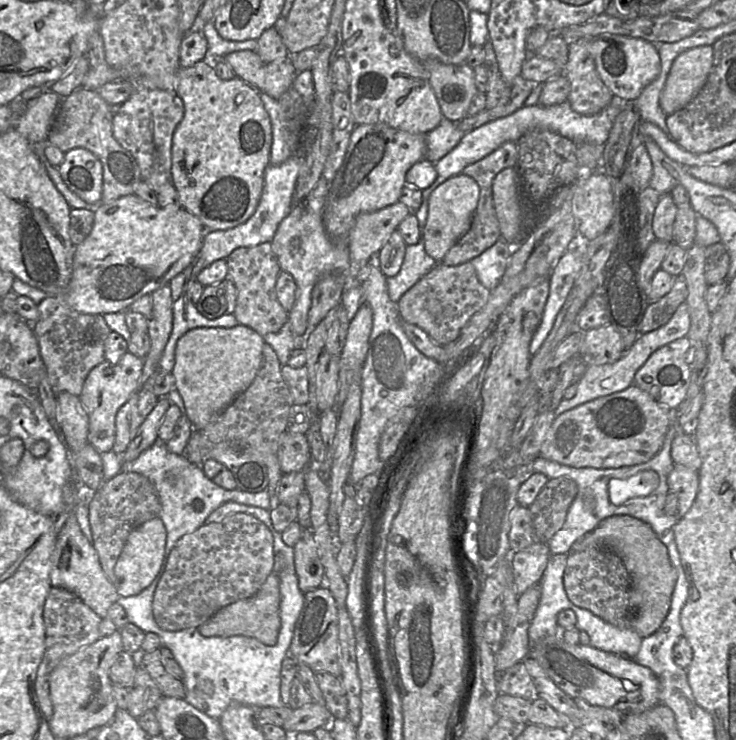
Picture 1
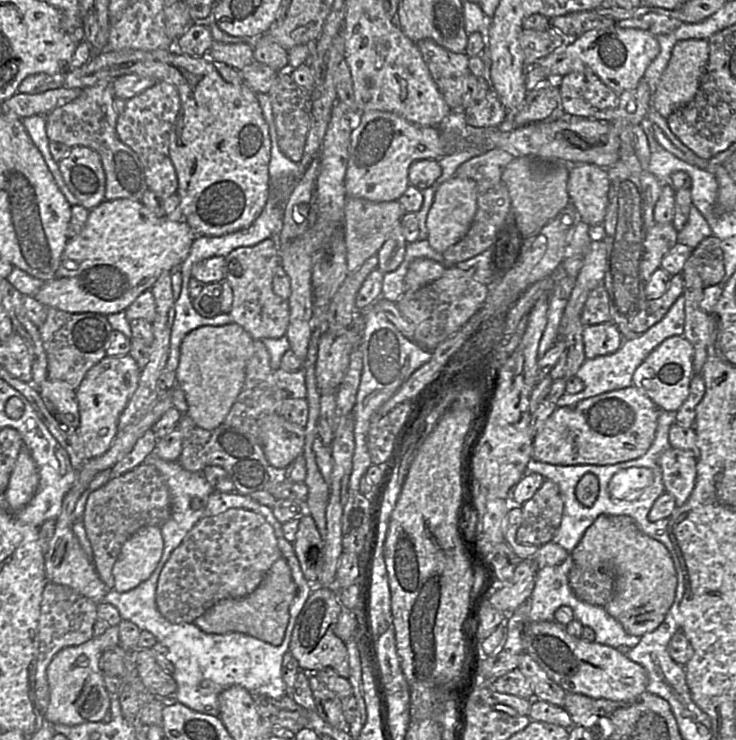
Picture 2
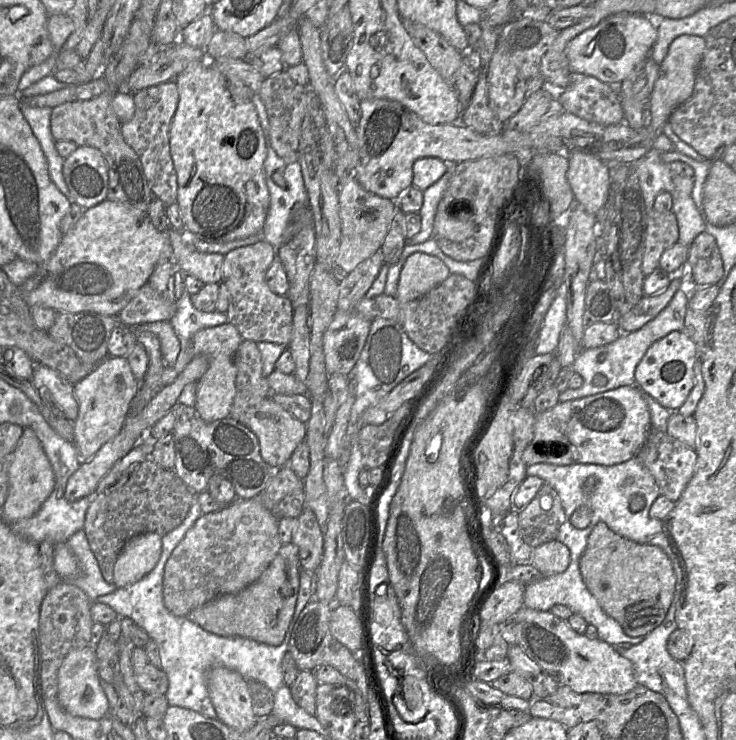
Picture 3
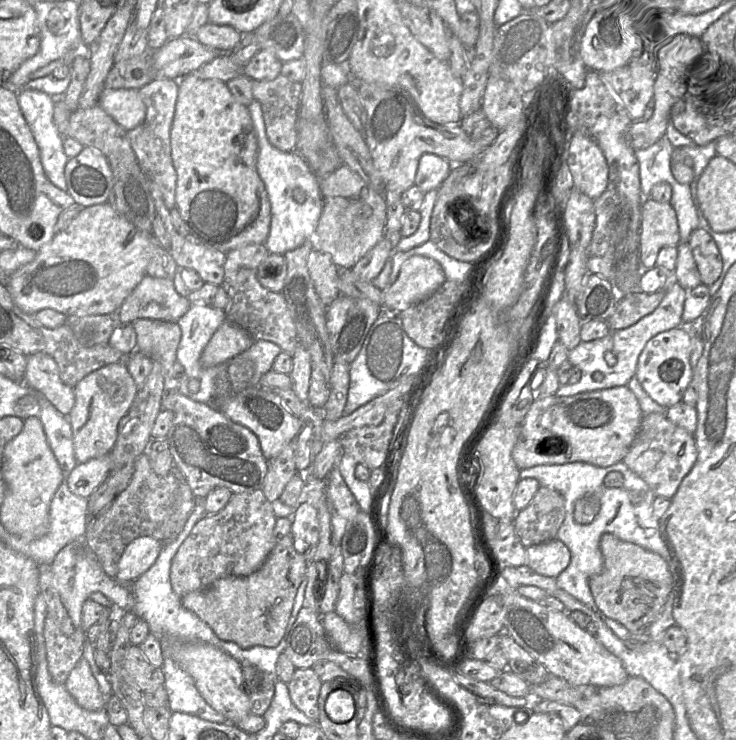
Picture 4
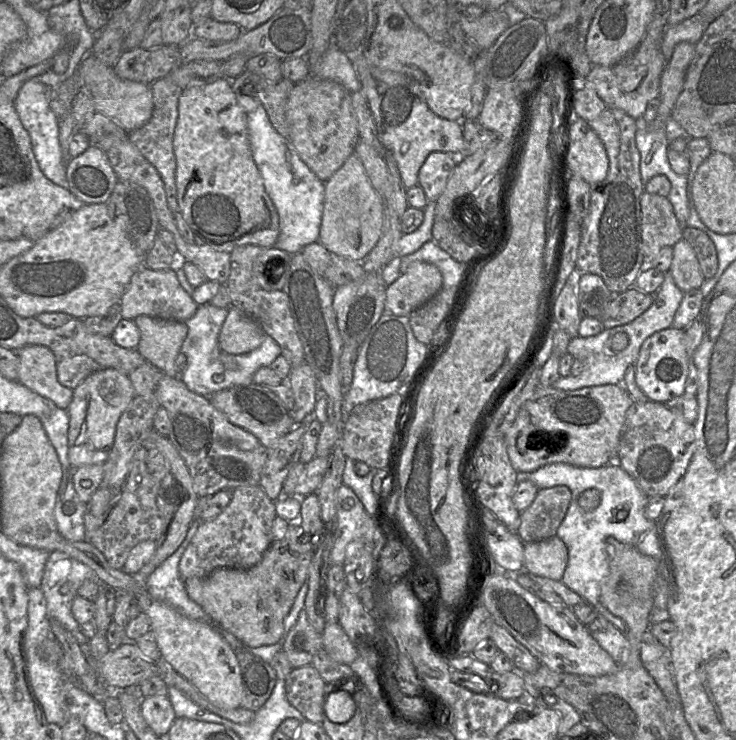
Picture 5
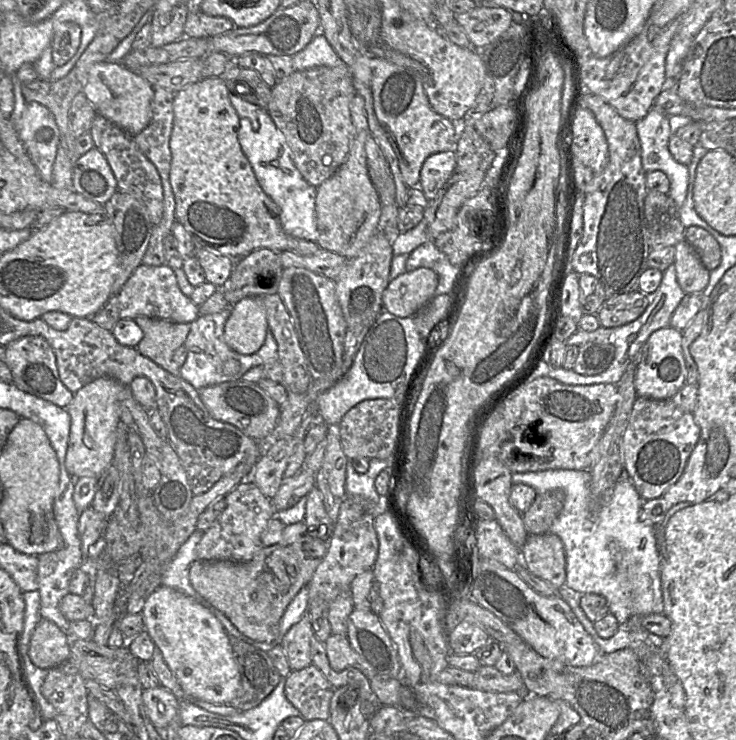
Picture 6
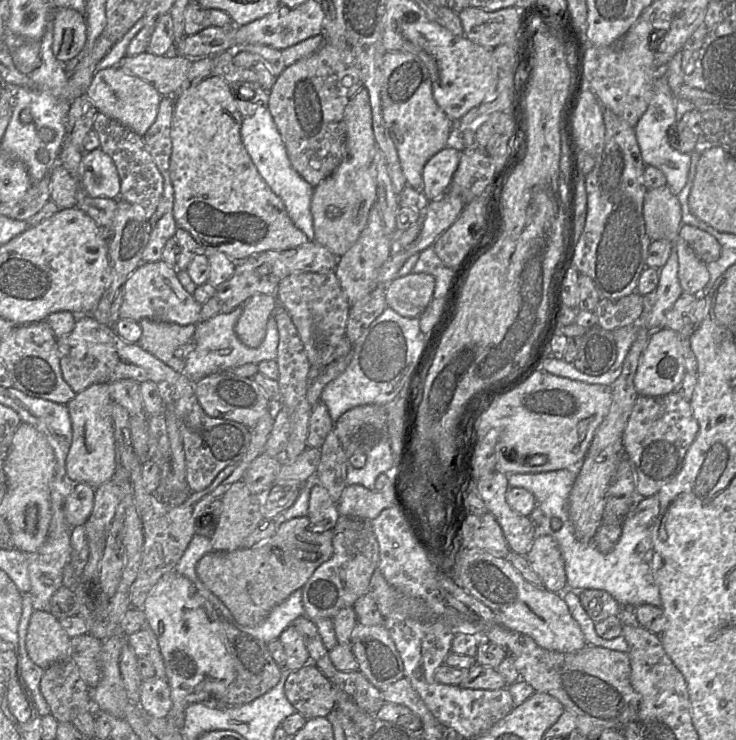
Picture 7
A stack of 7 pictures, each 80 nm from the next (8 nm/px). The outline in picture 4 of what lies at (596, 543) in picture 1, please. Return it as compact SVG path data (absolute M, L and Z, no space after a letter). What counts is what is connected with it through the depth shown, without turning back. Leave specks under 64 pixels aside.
M612 533L602 534L599 546L603 556L603 569L589 578L589 588L597 608L600 613L624 625L632 635L648 633L648 629L661 614L673 589L675 574L678 580L678 569L674 556L664 556L633 542L622 541Z

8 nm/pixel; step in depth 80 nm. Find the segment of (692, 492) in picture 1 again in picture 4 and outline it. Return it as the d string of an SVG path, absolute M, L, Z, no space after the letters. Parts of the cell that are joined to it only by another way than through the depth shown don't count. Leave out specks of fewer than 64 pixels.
M665 412L644 414L637 435L622 460L629 469L641 477L656 496L672 499L680 483L689 473L697 459L697 447L694 434L677 426L666 417Z

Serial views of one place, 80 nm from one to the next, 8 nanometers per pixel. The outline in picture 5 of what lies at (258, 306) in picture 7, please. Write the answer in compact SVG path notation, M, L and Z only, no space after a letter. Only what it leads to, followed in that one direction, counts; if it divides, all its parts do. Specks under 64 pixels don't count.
M231 306L221 327L218 343L227 354L242 355L257 349L267 336L258 322Z

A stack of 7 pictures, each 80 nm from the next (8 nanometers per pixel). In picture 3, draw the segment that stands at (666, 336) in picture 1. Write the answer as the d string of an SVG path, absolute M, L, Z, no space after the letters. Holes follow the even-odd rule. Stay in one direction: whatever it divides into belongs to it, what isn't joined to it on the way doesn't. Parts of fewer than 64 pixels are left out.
M681 287L673 296L669 304L651 321L646 323L640 329L622 333L614 342L599 346L596 348L585 348L581 350L573 364L572 369L583 378L583 385L578 389L566 389L559 393L559 402L579 399L598 393L603 393L621 386L633 386L635 383L635 370L649 347L657 340L665 337L672 331L682 331L685 321L686 311L688 309L688 300L690 292L687 287ZM597 374L603 374L607 382L603 386L597 386L593 379Z

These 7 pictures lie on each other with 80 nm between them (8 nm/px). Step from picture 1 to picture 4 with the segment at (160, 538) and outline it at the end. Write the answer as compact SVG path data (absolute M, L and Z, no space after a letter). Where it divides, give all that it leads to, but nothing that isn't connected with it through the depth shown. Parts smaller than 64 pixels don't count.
M152 537L134 539L120 558L115 579L123 584L135 581L154 564L161 548L162 543Z

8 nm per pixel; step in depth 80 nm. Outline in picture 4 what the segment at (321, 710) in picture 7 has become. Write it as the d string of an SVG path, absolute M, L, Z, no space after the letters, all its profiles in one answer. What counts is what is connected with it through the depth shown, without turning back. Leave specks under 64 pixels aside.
M312 668L295 669L287 684L289 696L295 707L318 724L318 696L323 682Z

